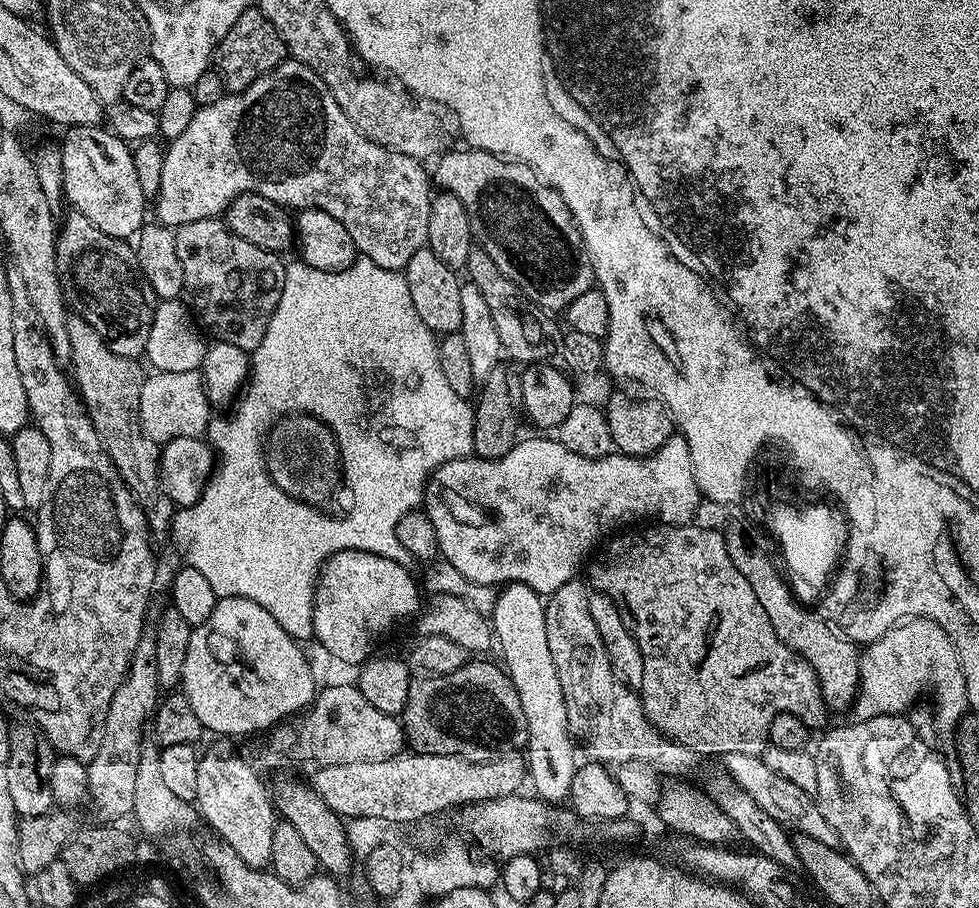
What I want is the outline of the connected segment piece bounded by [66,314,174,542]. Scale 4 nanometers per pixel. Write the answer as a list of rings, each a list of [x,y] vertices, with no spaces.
[[[75,314],[69,315],[66,322],[66,334],[70,334],[70,354],[72,359],[70,367],[73,368],[74,384],[78,389],[78,395],[84,402],[84,410],[88,413],[90,422],[106,450],[106,454],[114,462],[118,474],[126,482],[130,494],[138,502],[138,506],[144,512],[144,517],[148,523],[148,531],[153,541],[160,542],[160,539],[169,535],[172,527],[172,518],[174,515],[174,505],[172,499],[162,490],[162,481],[160,480],[160,454],[161,445],[151,440],[142,430],[140,425],[140,395],[144,385],[145,369],[142,370],[137,361],[126,358],[122,354],[114,354],[110,350],[105,333],[100,328],[90,326],[82,317]]]

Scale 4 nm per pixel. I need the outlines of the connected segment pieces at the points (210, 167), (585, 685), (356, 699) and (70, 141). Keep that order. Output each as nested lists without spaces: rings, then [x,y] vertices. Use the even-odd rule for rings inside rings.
[[[285,58],[282,63],[271,68],[266,74],[254,78],[254,82],[250,82],[250,86],[246,86],[246,90],[225,94],[218,102],[197,107],[194,118],[190,118],[190,126],[186,126],[186,130],[182,130],[182,134],[178,134],[178,138],[174,138],[167,145],[162,162],[162,186],[158,186],[158,194],[154,198],[155,219],[167,228],[175,230],[190,222],[219,217],[231,206],[236,196],[253,192],[262,194],[262,198],[280,205],[282,208],[289,210],[313,208],[330,214],[330,218],[338,218],[338,222],[342,222],[342,226],[346,226],[346,230],[350,230],[350,238],[354,238],[356,251],[363,259],[374,262],[391,272],[398,272],[403,270],[410,262],[410,258],[414,258],[414,254],[418,254],[418,250],[425,248],[428,243],[432,196],[430,191],[428,192],[430,176],[429,173],[428,176],[424,173],[424,167],[425,165],[421,161],[415,160],[413,156],[393,154],[381,144],[375,144],[370,138],[366,138],[350,122],[350,118],[346,118],[346,114],[342,114],[342,106],[338,106],[338,102],[334,102],[334,94],[330,94],[326,82],[322,82],[322,78],[318,78],[318,74],[314,70],[310,70],[310,66],[291,58]]]
[[[574,578],[558,586],[544,605],[546,638],[550,641],[554,670],[558,670],[558,682],[562,682],[566,718],[573,741],[584,747],[588,755],[585,757],[592,762],[605,766],[638,762],[661,773],[669,772],[672,775],[669,777],[683,777],[680,775],[698,763],[696,753],[662,735],[648,720],[639,695],[616,676],[606,646],[598,634],[598,626],[594,626],[589,595],[589,585],[583,579]]]
[[[355,685],[322,688],[302,719],[286,751],[298,762],[326,766],[388,761],[401,753],[405,743],[399,719],[375,709]]]
[[[91,124],[90,126],[78,126],[77,128],[69,127],[68,132],[64,136],[64,144],[59,145],[60,153],[62,154],[62,170],[64,171],[64,195],[67,203],[72,203],[71,207],[77,212],[81,212],[86,218],[90,218],[90,222],[94,226],[98,226],[98,230],[102,230],[102,234],[112,236],[116,240],[127,241],[129,238],[135,237],[140,229],[146,223],[144,217],[144,204],[146,197],[142,194],[142,186],[138,186],[138,174],[134,171],[134,162],[132,161],[132,148],[125,141],[119,140],[117,136],[113,136],[107,127]]]

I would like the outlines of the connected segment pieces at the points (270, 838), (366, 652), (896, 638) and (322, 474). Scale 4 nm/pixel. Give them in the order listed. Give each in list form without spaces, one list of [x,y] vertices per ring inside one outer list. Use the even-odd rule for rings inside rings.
[[[228,748],[205,751],[198,766],[198,794],[194,804],[203,823],[205,820],[248,868],[264,870],[271,865],[278,813],[269,789],[268,792],[264,789],[259,774],[242,757],[235,756]]]
[[[336,552],[321,568],[316,583],[313,639],[345,662],[355,666],[365,662],[371,655],[371,646],[382,634],[396,622],[415,617],[421,607],[419,585],[408,570],[405,565],[369,552]]]
[[[911,617],[891,628],[882,638],[867,645],[860,657],[860,686],[852,707],[853,717],[856,720],[869,720],[903,715],[922,692],[930,692],[932,652],[934,658],[938,656],[938,652],[944,654],[944,646],[936,646],[936,642],[949,642],[936,640],[936,636],[942,636],[942,633],[940,624],[923,617]]]
[[[303,414],[293,415],[291,418],[284,418],[279,421],[271,429],[270,435],[266,440],[266,459],[268,461],[268,473],[270,474],[270,478],[276,485],[284,491],[284,493],[288,496],[293,496],[295,500],[303,500],[306,504],[311,504],[313,506],[324,506],[324,503],[327,502],[328,499],[332,496],[332,491],[335,490],[336,484],[338,488],[338,473],[340,472],[340,452],[336,448],[336,440],[332,437],[332,431],[324,425],[321,420],[316,419],[314,416],[306,416]]]

